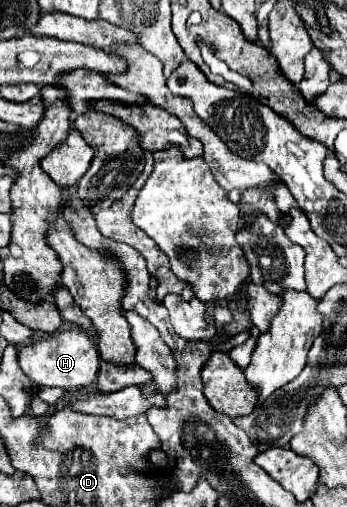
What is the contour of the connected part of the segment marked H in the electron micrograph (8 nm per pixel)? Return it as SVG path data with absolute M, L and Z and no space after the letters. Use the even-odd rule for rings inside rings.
M65 328L49 334L45 340L33 342L31 346L23 346L19 350L19 364L35 386L59 386L67 392L75 392L95 380L99 370L99 354L85 330Z

